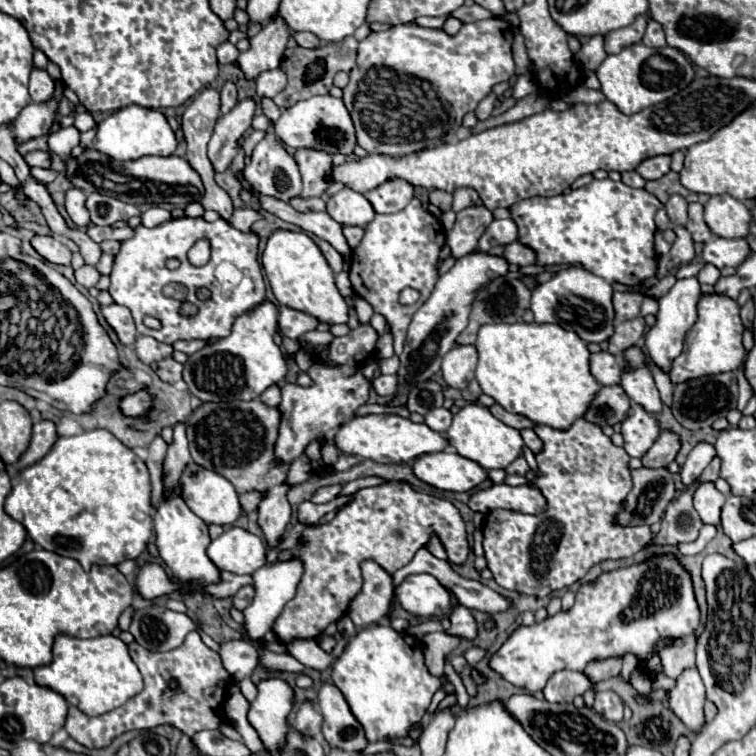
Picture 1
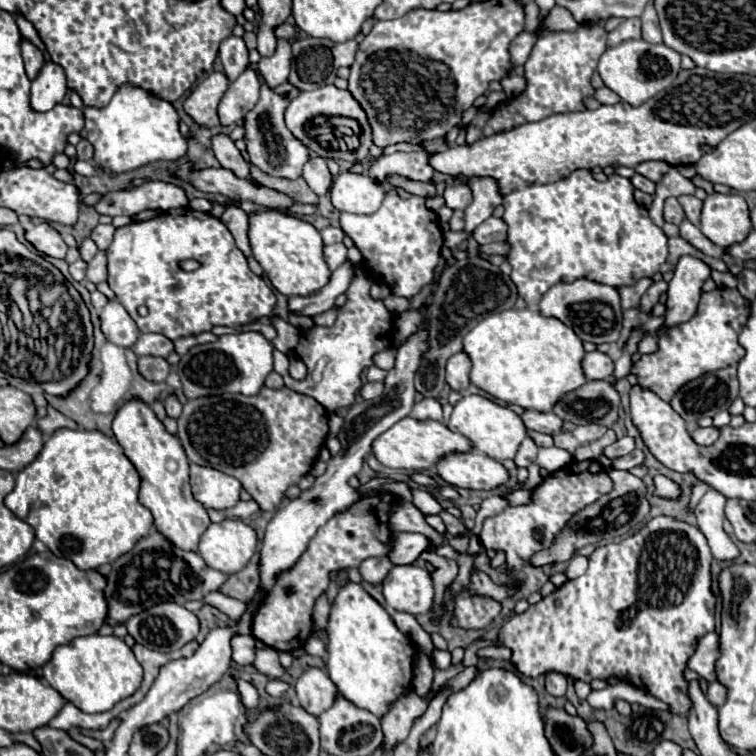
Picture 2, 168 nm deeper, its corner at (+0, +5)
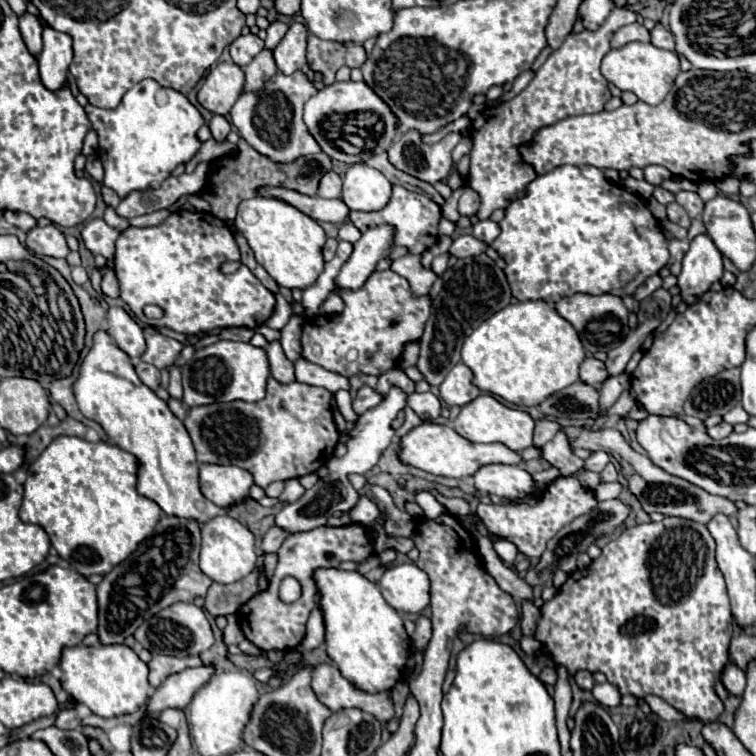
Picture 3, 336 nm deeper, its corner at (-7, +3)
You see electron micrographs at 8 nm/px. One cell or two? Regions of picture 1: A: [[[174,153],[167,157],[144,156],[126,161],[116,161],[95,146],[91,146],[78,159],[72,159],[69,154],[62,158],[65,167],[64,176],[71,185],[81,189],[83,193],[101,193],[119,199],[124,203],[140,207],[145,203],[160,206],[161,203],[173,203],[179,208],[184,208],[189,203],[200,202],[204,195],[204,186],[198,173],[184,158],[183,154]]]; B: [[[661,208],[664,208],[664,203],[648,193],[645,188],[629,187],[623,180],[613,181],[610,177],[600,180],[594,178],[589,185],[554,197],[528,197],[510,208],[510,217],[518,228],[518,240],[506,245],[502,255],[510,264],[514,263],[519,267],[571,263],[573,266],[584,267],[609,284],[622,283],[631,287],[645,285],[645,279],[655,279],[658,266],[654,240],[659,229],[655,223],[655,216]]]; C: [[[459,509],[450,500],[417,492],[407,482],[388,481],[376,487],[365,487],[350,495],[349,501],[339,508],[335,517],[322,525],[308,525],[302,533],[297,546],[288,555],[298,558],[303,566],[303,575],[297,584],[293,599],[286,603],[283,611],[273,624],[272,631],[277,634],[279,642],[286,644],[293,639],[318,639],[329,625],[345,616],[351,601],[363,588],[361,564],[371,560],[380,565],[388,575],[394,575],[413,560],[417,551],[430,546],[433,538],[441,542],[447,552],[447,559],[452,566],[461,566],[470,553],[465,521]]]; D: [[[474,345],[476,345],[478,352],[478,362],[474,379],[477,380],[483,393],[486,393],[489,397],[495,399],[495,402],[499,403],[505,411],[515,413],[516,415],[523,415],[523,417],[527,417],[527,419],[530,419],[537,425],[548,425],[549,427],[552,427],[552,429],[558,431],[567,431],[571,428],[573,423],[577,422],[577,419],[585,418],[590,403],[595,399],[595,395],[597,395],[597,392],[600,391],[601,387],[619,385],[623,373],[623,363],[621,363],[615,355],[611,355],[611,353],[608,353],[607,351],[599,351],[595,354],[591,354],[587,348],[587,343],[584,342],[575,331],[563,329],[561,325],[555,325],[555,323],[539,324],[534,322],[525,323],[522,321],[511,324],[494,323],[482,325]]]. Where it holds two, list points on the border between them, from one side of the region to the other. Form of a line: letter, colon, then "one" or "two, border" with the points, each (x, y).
A: one
B: two, border (518, 240), (534, 251), (537, 263)
C: one
D: two, border (592, 354), (588, 361), (590, 373), (602, 385)

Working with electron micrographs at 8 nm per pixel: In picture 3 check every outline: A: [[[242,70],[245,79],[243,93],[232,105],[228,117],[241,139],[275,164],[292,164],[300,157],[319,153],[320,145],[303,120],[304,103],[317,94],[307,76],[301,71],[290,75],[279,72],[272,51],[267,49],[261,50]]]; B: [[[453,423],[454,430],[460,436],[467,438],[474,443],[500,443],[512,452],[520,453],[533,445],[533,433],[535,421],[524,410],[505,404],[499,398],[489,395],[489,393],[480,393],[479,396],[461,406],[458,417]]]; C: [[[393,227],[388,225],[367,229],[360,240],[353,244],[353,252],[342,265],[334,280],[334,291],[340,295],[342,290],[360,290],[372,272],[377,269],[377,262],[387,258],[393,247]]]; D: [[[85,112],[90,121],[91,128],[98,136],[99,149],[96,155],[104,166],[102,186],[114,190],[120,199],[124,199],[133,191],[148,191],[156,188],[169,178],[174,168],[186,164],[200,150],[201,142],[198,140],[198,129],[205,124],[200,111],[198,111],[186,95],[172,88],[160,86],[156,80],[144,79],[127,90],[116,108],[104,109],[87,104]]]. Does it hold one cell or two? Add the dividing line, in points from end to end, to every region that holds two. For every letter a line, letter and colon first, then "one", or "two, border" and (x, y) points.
A: two, border (278, 72), (258, 90), (243, 93)
B: one
C: one
D: one

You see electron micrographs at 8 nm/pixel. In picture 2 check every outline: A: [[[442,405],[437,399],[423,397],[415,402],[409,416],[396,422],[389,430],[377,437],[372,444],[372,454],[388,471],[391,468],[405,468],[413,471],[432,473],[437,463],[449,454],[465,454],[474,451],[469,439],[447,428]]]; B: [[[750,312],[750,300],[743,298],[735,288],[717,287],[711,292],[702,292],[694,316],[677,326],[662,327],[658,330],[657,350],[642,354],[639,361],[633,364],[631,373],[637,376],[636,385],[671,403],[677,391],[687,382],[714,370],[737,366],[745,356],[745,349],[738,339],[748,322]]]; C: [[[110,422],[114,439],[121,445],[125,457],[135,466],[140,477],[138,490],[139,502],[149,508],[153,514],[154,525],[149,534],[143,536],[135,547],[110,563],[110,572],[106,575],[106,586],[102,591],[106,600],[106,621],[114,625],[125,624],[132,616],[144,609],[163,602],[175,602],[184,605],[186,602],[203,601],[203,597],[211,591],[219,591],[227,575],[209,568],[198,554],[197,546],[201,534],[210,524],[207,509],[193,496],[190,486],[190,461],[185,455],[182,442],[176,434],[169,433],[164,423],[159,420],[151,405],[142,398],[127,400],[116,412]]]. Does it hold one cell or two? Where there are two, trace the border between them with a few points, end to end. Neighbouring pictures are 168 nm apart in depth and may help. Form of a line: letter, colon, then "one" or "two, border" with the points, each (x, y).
A: two, border (410, 414), (415, 419), (444, 421)
B: one
C: two, border (153, 525), (176, 545), (183, 549), (193, 549), (196, 551)

